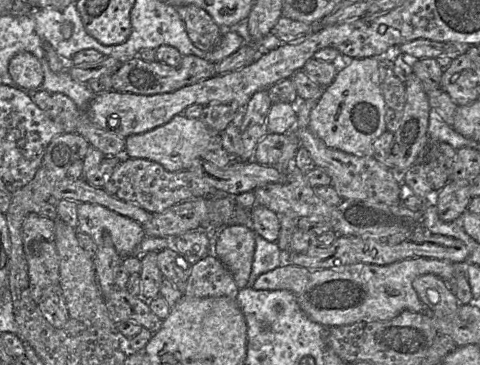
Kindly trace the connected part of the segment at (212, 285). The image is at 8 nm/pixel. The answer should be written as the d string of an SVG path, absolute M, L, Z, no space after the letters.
M208 255L192 265L183 292L187 297L221 297L236 299L237 287L230 271L215 256Z

